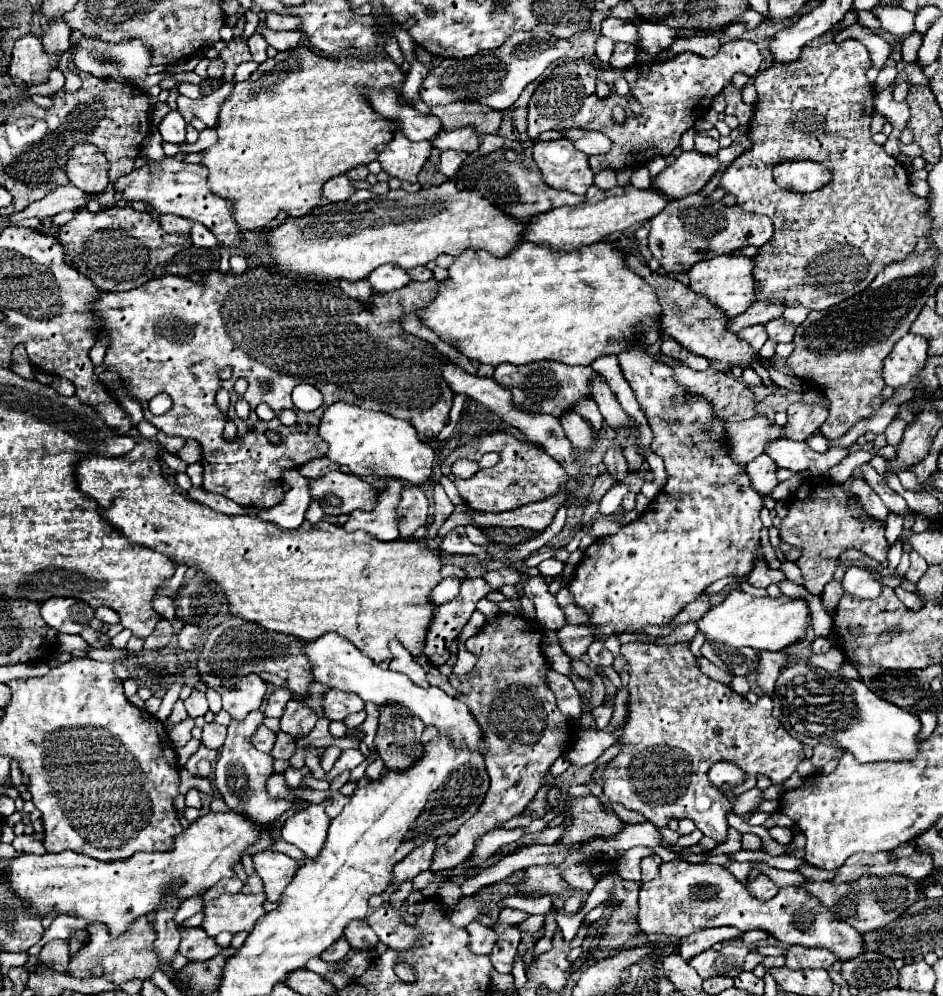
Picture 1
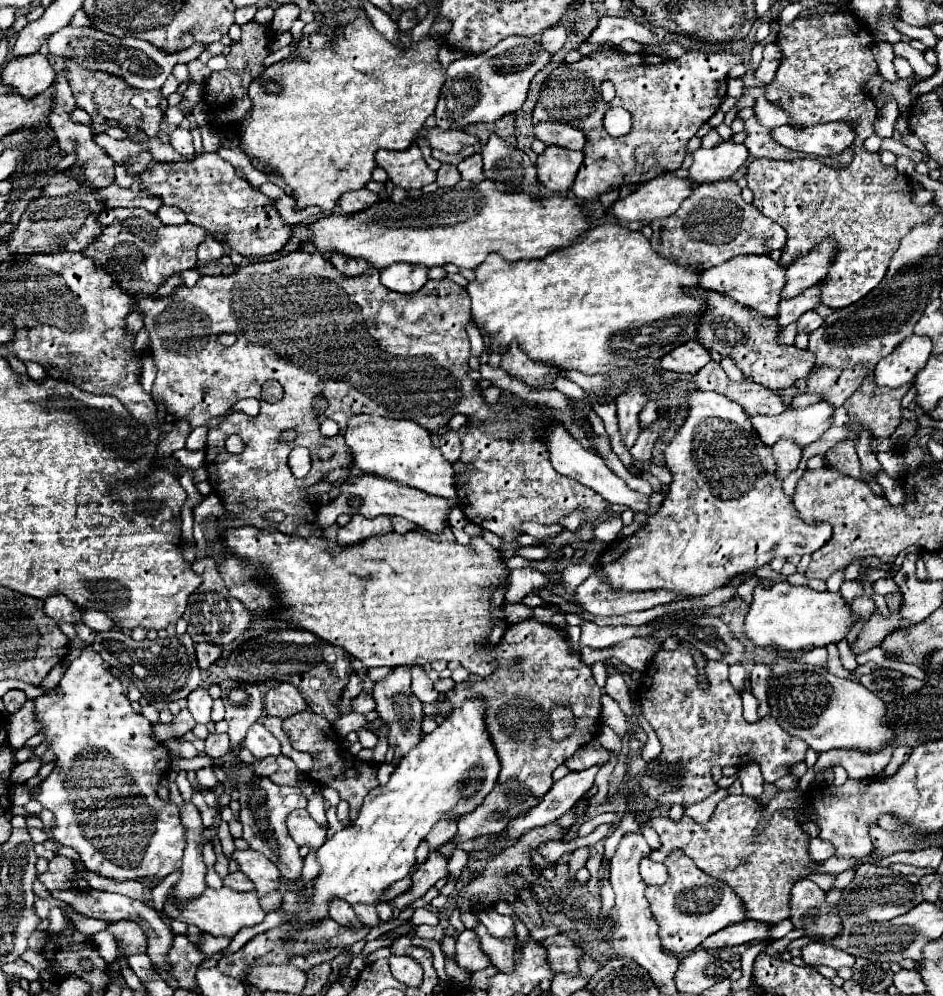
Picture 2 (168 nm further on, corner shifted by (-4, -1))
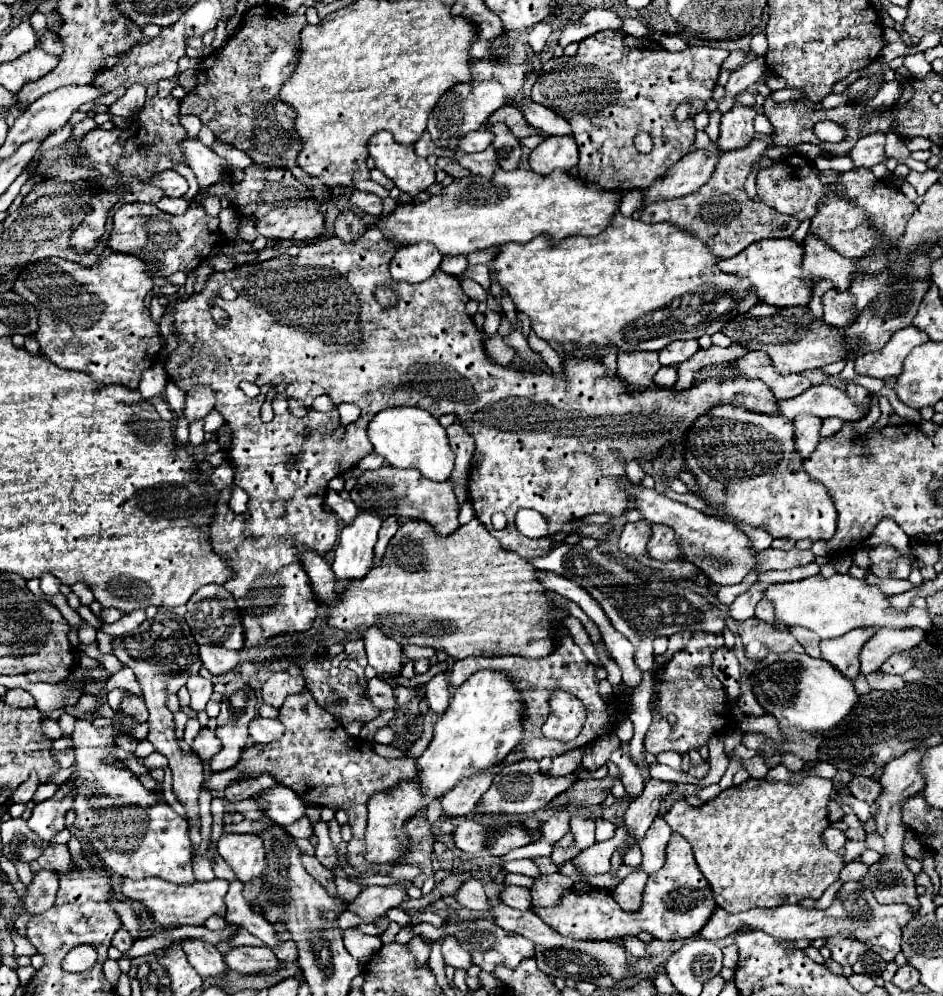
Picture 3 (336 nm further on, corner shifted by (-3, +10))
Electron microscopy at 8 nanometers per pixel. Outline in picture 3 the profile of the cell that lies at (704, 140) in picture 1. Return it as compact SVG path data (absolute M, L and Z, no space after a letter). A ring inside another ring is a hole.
M714 110L714 112L710 112L710 124L706 126L706 134L710 136L710 140L712 142L716 142L718 140L718 134L720 134L720 110Z

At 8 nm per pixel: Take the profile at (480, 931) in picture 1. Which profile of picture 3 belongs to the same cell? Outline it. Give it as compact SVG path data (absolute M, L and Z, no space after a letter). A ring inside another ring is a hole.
M446 936L442 942L442 958L444 958L446 966L464 968L464 970L468 970L472 966L468 952L464 952L462 946L452 936Z

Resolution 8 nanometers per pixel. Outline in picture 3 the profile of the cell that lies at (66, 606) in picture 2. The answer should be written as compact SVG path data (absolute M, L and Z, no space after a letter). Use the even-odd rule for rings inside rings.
M52 574L42 576L42 578L40 578L40 588L42 588L42 592L44 592L44 594L54 596L54 594L58 594L60 580L56 580L56 576L52 576Z

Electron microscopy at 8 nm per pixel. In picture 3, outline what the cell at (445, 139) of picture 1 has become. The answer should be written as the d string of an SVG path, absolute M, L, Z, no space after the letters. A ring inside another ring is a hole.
M424 132L422 138L414 144L414 150L416 150L416 154L422 156L422 158L426 158L426 156L430 156L430 154L434 154L434 156L444 156L444 150L440 150L440 148L436 148L436 146L432 144L428 132Z

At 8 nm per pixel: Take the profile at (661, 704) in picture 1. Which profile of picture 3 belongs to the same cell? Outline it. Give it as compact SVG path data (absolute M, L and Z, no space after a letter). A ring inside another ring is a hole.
M692 632L692 638L684 644L682 650L674 654L670 664L656 670L654 700L658 700L658 714L652 714L654 720L644 740L648 752L654 752L654 746L662 746L664 750L672 748L676 752L686 754L690 748L698 750L700 746L706 746L714 734L732 726L732 716L726 706L728 698L724 686L712 674L710 656L716 648L722 646L724 646L722 634L712 636L710 632ZM696 668L700 668L700 674L696 674ZM668 714L674 714L678 718L674 728L666 720Z

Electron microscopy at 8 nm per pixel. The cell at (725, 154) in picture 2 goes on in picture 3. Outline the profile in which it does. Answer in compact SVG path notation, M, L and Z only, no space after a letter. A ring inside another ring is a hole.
M734 104L728 114L722 114L718 148L722 152L728 152L728 150L746 146L756 134L754 116L756 116L756 110L752 106L744 106L744 104Z

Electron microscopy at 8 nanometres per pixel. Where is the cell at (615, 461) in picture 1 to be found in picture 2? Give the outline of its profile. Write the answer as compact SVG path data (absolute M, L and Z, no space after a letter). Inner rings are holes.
M637 383L629 385L629 389L621 393L615 401L617 403L617 425L619 425L621 441L625 443L627 449L631 449L639 437L639 417L637 415L645 407L647 401L649 399L643 387L639 387Z

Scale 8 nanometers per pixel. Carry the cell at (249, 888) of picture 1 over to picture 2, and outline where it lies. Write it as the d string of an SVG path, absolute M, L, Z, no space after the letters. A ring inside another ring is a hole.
M237 871L237 873L229 873L225 879L223 879L223 885L225 887L231 887L235 891L253 891L253 883L249 883L247 875Z

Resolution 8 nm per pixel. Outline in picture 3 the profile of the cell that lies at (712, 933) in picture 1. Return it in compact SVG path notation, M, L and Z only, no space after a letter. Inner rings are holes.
M844 882L832 906L826 910L816 910L816 908L808 910L800 904L788 904L780 908L752 908L748 912L729 915L724 909L717 908L699 933L707 940L721 939L730 934L736 934L744 928L762 930L778 940L800 940L800 938L816 940L816 938L830 938L836 934L844 934L844 936L858 938L860 942L868 944L874 952L878 952L886 962L892 962L894 956L900 952L902 928L912 918L914 918L914 912L906 904L882 906L872 896L864 898L864 886L860 882Z

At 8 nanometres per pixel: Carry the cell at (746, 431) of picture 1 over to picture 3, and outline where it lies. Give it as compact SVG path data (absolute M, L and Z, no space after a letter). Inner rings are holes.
M820 384L808 388L804 394L778 402L780 414L794 420L798 414L814 414L818 418L838 416L842 420L854 422L868 416L872 404L872 394L866 396L864 404L856 404L846 390L838 390L832 384Z

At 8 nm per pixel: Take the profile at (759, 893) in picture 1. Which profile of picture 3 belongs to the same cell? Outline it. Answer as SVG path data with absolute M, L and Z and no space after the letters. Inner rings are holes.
M818 760L804 766L804 776L798 782L770 782L770 780L748 780L740 786L732 786L720 792L718 798L702 804L700 808L690 808L686 800L674 802L672 810L666 814L666 822L674 832L684 836L692 846L694 860L708 880L714 900L726 912L744 912L748 908L776 908L782 904L798 904L804 898L820 898L822 892L838 880L844 868L844 858L828 850L822 840L828 822L828 800L832 792L832 782L820 776L808 774Z

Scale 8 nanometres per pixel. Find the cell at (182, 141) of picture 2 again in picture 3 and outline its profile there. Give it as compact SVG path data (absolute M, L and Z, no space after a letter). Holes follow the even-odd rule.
M186 138L182 142L182 148L188 166L198 178L198 192L204 192L204 188L222 182L224 176L228 174L230 170L228 162L220 158L216 152L212 152L210 148L206 148L198 138Z

